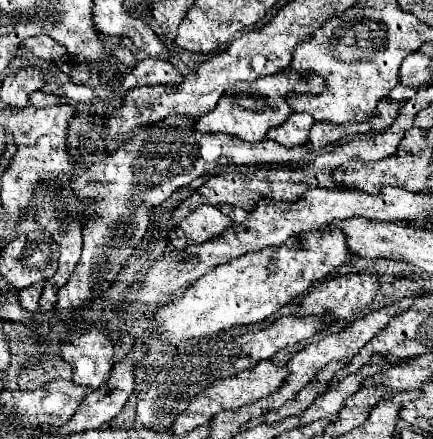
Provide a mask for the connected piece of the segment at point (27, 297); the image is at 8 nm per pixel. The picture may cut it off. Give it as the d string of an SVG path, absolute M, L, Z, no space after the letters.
M43 280L41 282L35 282L23 290L19 290L19 298L21 298L21 304L23 308L27 308L29 312L39 312L37 308L37 300L39 300L39 294L43 292Z

